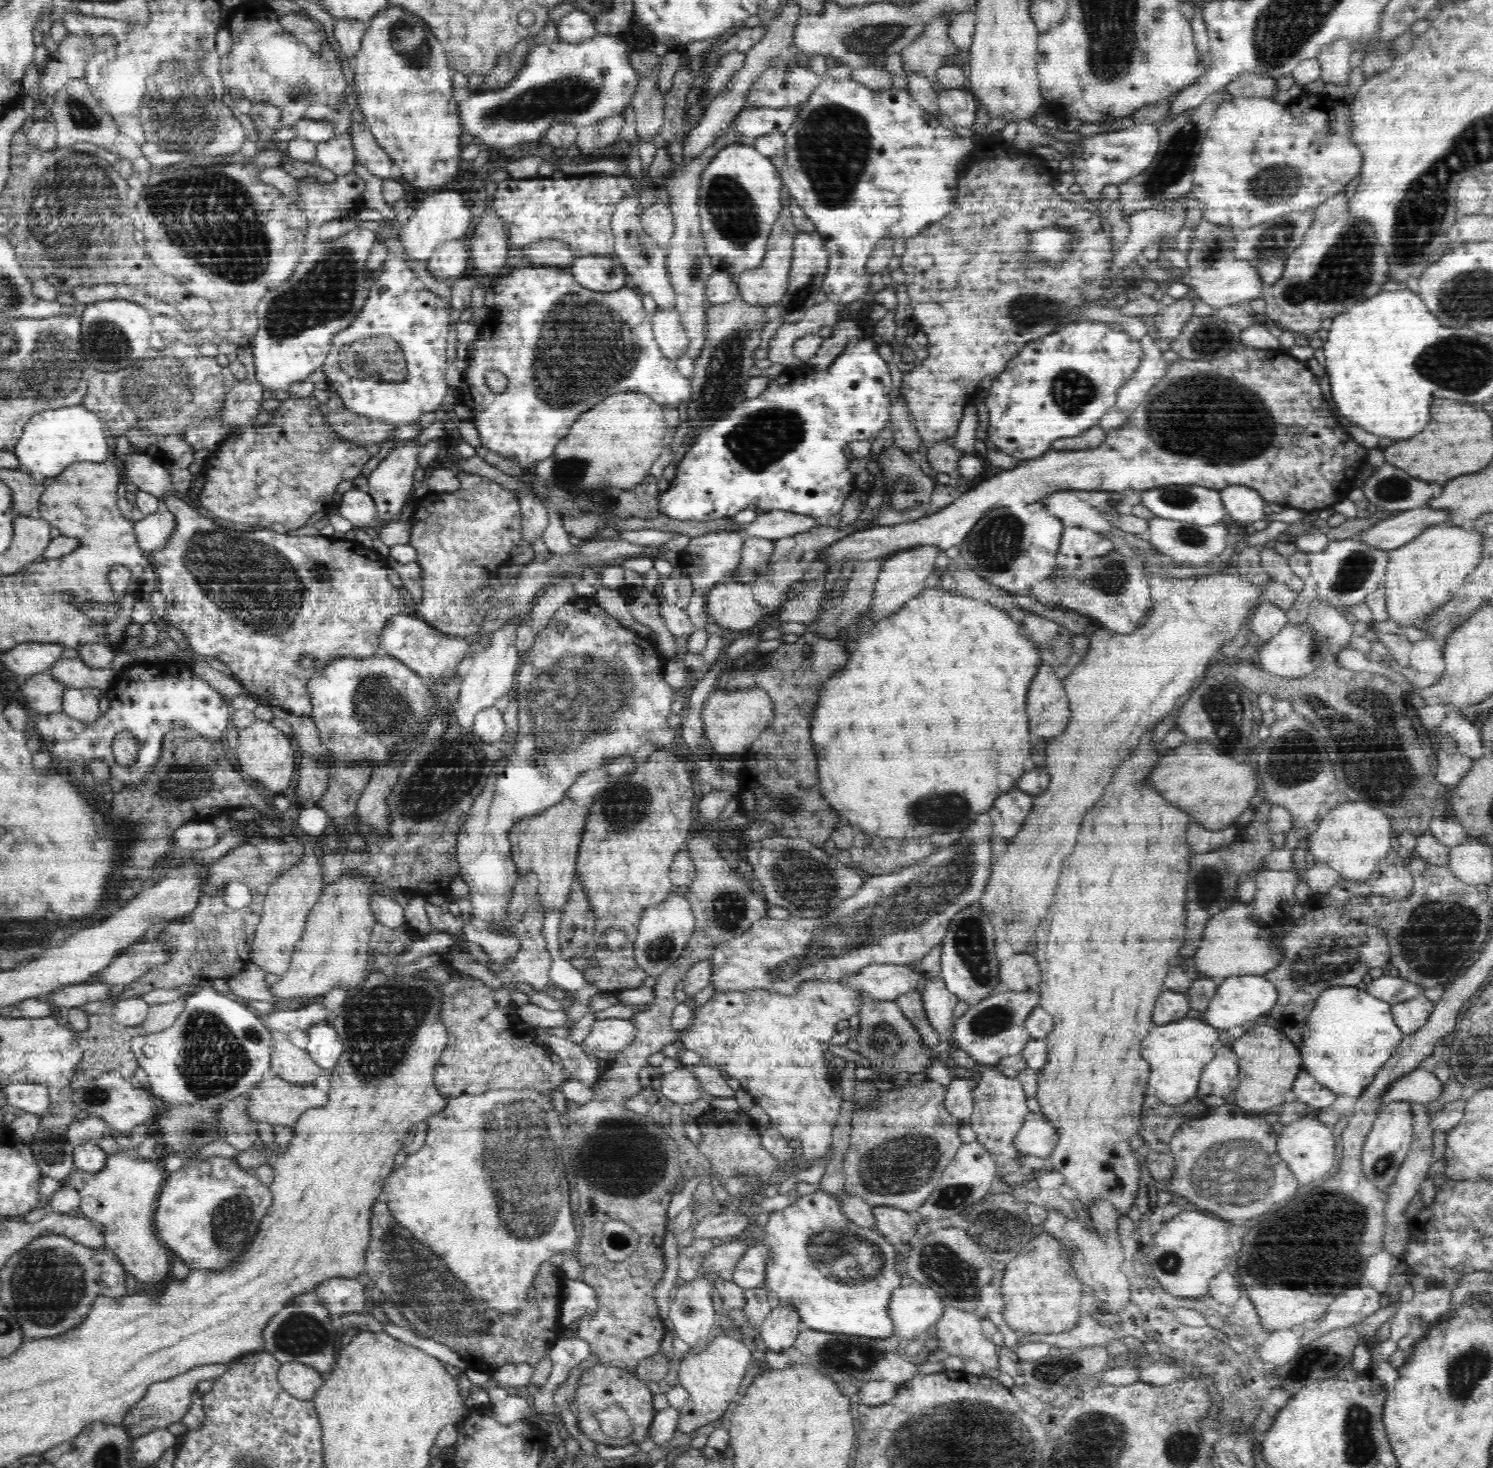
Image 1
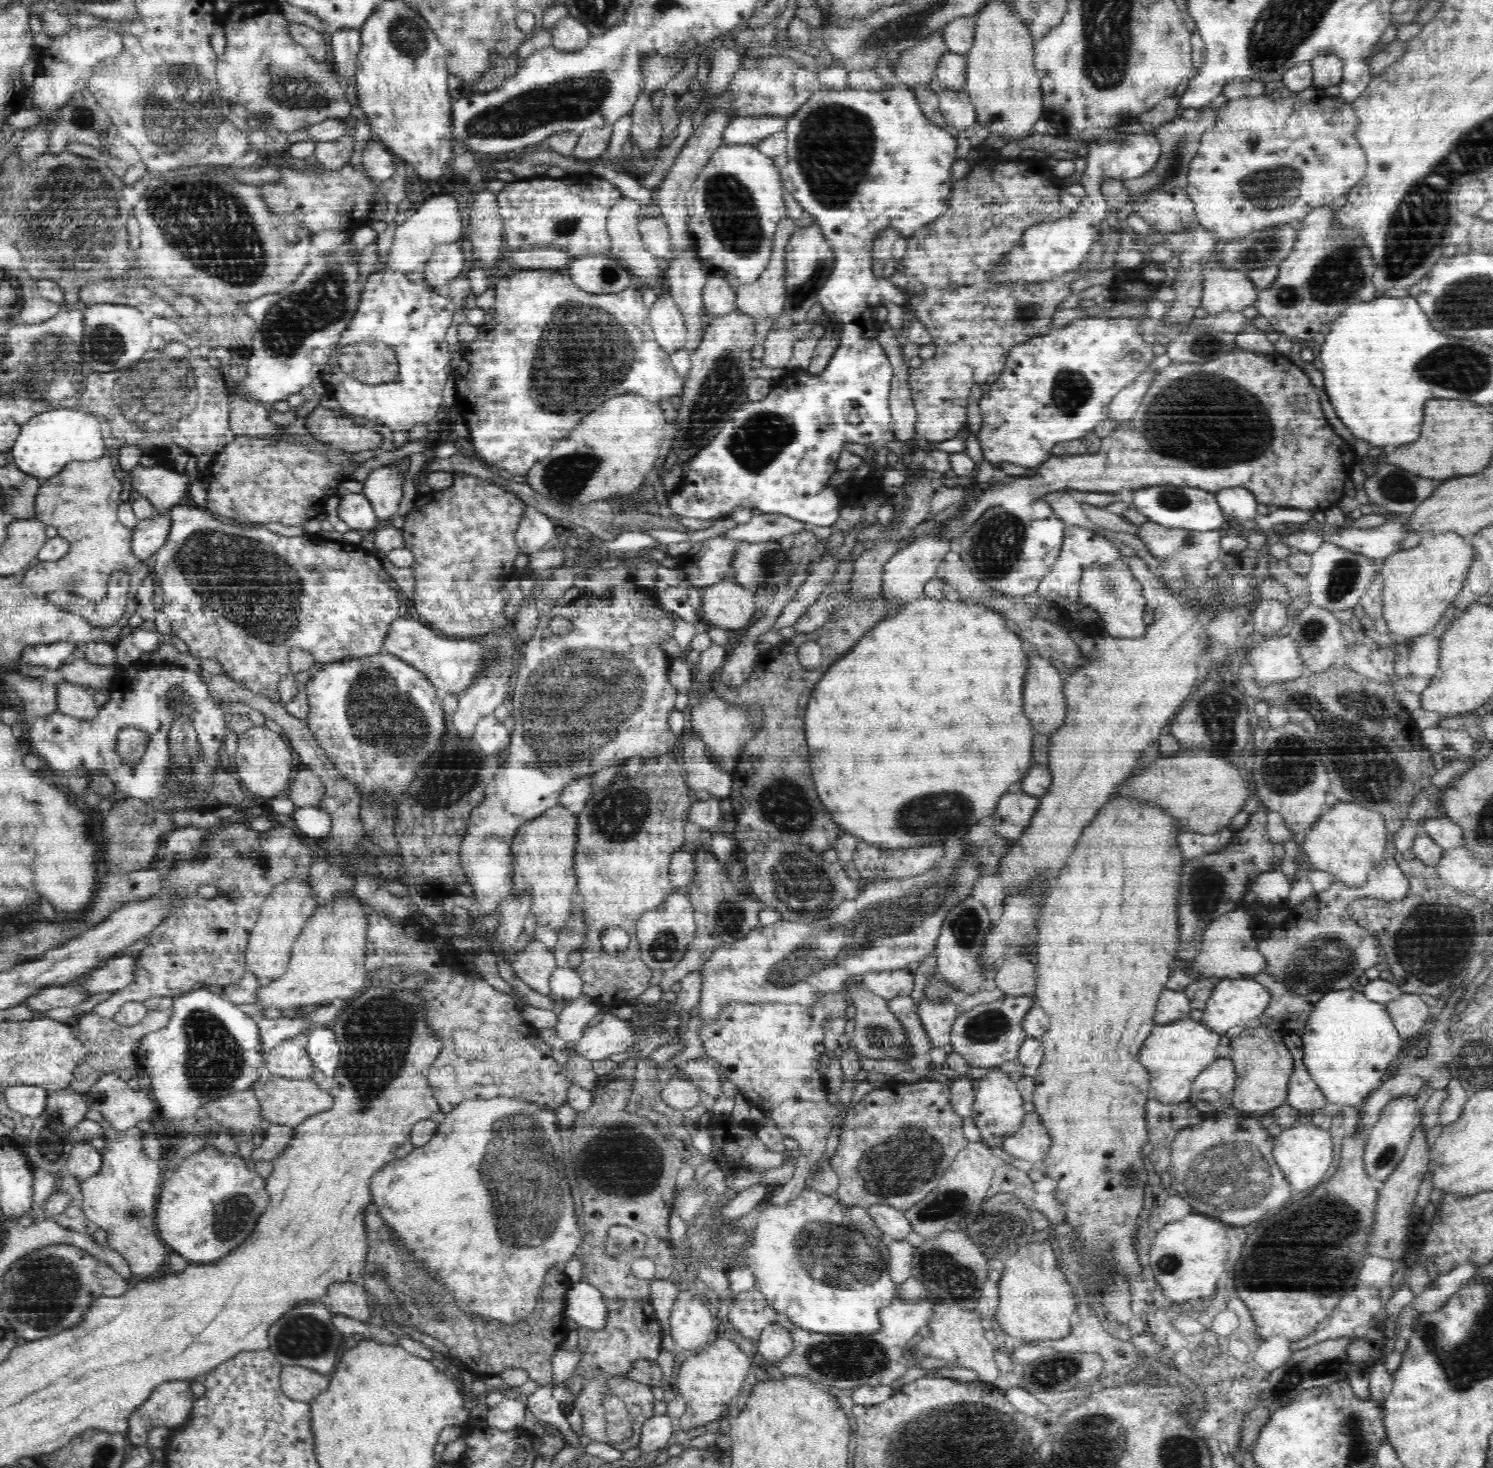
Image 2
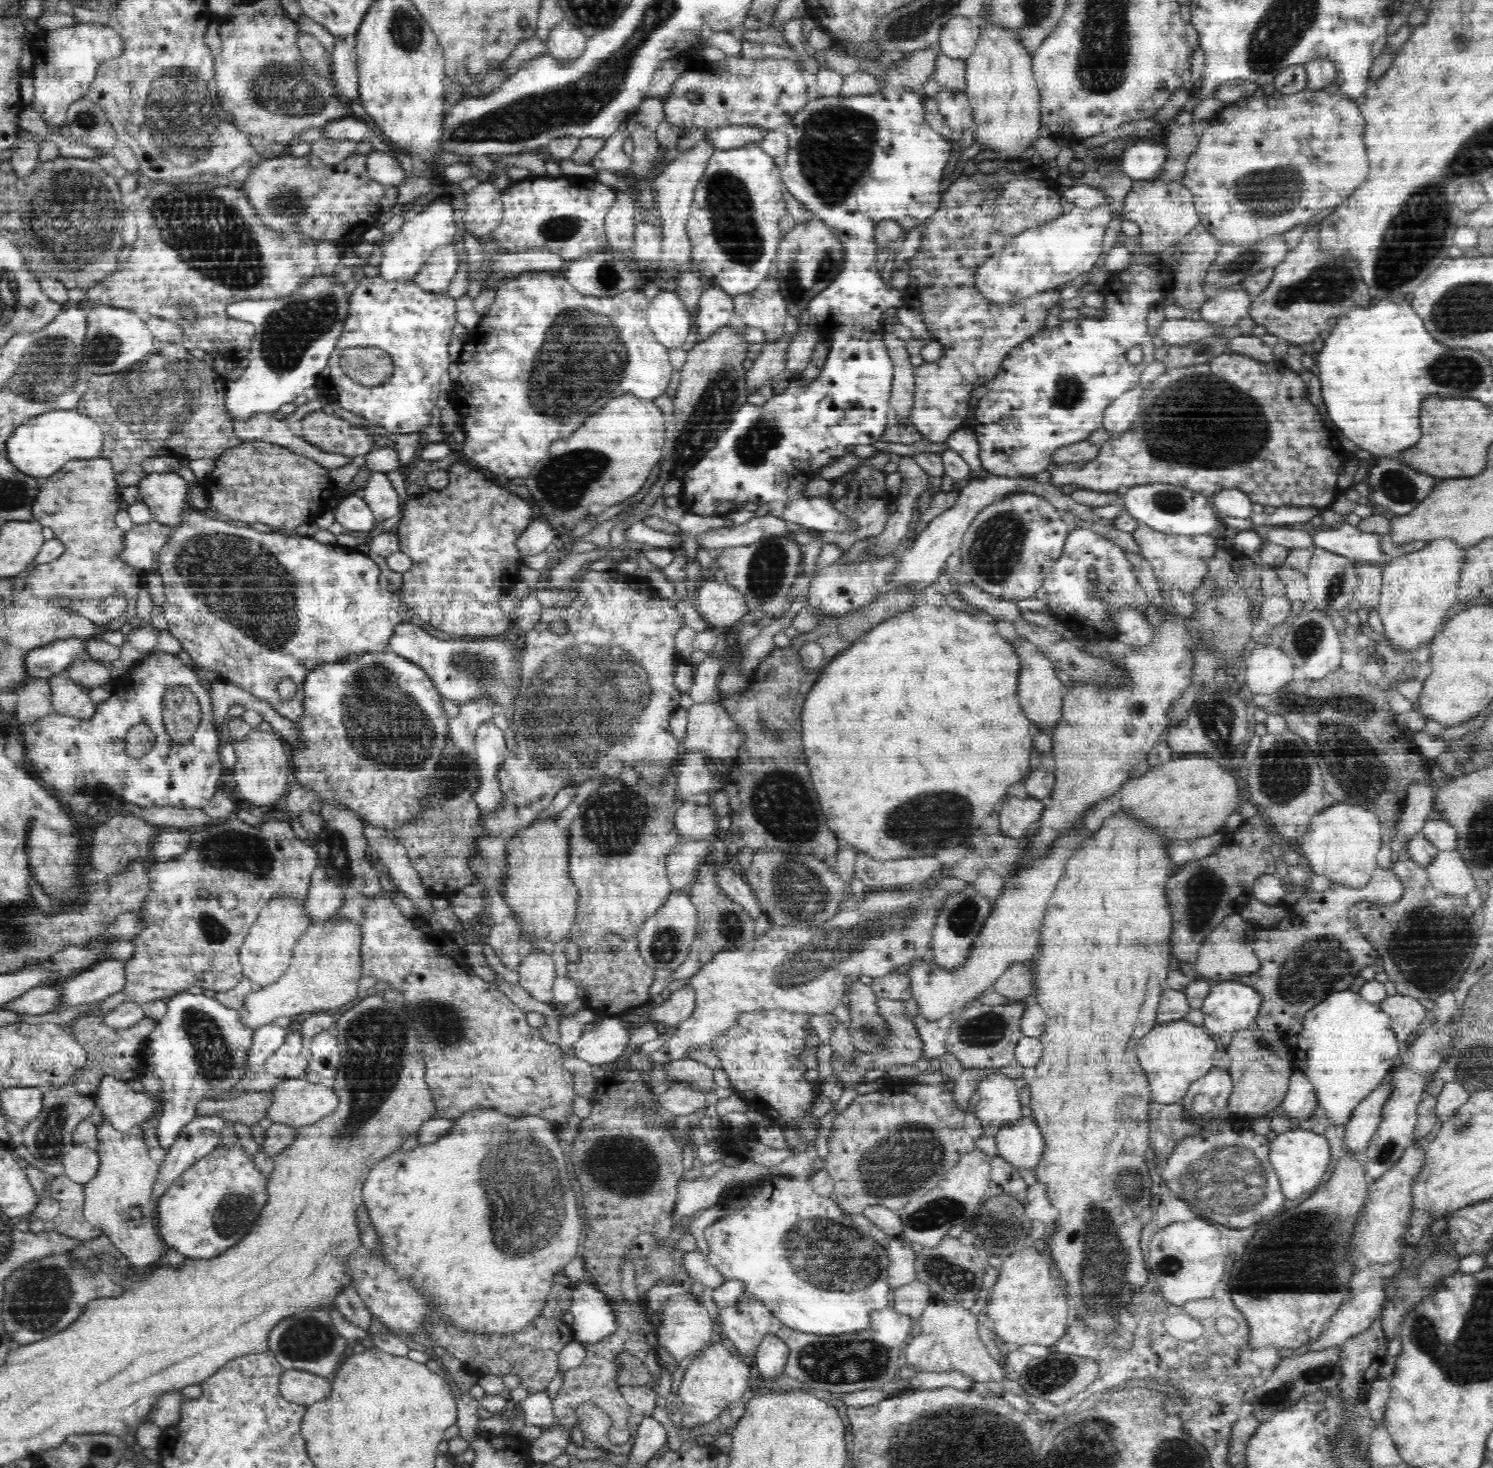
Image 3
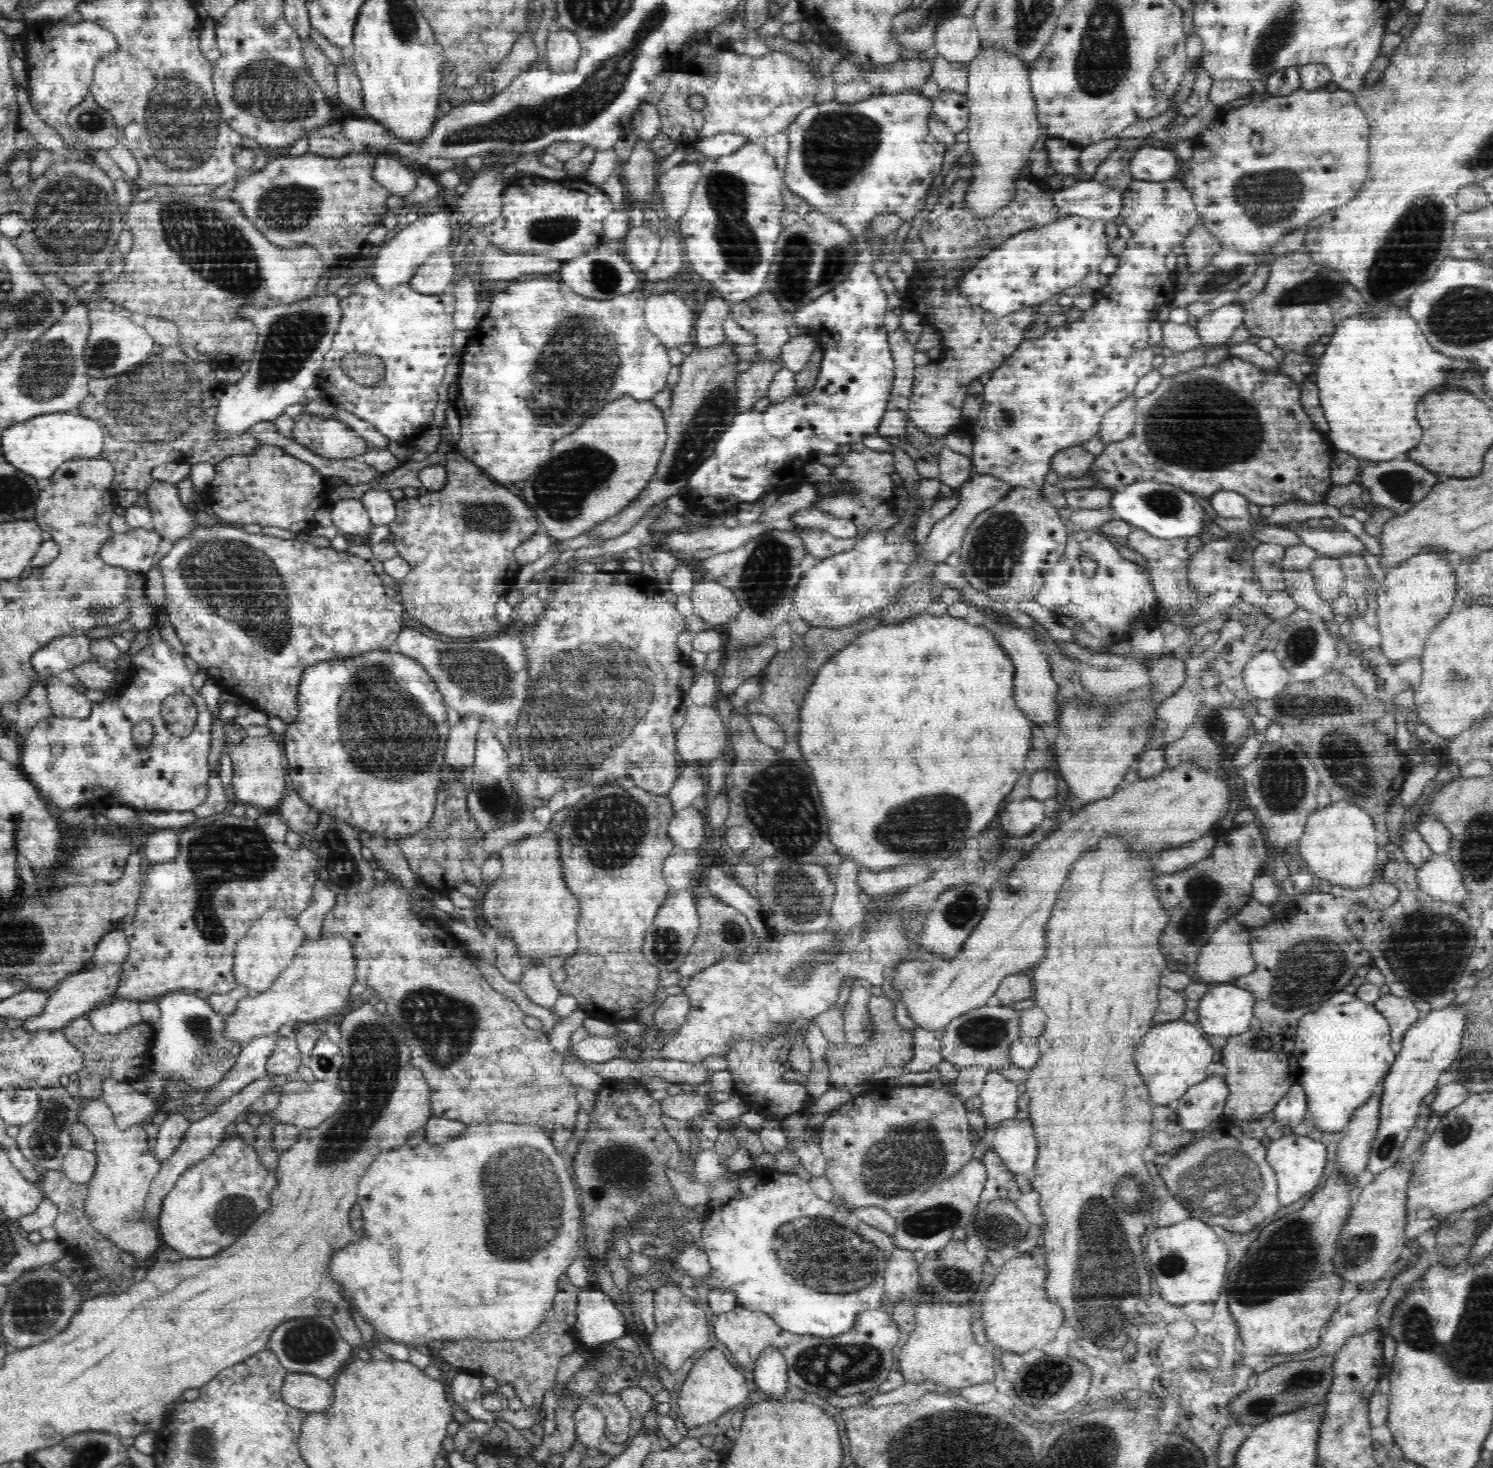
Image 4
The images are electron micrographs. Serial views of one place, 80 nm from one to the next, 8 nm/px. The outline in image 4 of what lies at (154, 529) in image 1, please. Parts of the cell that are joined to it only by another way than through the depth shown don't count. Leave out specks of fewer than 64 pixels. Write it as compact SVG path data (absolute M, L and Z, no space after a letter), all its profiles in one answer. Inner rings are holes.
M138 527L125 533L112 533L98 553L106 564L143 573L156 566L160 541L161 536L153 528Z

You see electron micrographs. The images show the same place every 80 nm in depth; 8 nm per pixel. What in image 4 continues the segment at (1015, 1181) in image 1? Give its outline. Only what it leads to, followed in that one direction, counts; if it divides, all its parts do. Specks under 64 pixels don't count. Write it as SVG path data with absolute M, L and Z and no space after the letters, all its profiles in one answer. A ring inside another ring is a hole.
M990 1070L980 1089L982 1100L979 1114L986 1121L988 1133L993 1132L998 1122L1014 1118L1018 1110L1018 1088L1014 1081L1006 1079L1002 1073Z

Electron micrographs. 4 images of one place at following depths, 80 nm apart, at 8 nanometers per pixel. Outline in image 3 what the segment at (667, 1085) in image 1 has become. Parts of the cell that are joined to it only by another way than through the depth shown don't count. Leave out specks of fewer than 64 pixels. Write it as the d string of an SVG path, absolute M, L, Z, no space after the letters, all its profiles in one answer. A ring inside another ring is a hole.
M676 1081L666 1092L658 1096L658 1103L667 1114L686 1116L694 1114L697 1110L705 1109L705 1092L701 1093L690 1089L686 1082Z

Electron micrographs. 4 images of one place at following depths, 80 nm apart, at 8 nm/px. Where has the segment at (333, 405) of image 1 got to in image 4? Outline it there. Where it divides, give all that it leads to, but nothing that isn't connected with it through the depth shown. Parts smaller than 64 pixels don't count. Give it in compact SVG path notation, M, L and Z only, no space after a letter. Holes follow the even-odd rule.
M302 413L295 419L291 439L330 460L359 459L369 450L364 438L334 416Z

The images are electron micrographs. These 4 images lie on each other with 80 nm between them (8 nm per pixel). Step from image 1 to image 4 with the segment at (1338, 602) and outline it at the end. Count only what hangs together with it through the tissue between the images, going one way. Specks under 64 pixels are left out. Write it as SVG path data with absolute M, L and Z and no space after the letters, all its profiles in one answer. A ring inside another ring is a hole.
M1319 555L1312 564L1310 564L1308 571L1314 577L1314 587L1316 591L1332 604L1333 600L1343 596L1341 594L1341 586L1343 585L1343 570L1337 557L1330 557L1328 555Z

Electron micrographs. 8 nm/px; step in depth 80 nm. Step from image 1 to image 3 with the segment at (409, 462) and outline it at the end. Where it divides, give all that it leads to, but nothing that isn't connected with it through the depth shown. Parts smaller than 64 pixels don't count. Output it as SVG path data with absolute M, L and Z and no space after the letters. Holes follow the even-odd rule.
M386 472L371 473L361 495L378 522L384 521L386 518L392 518L400 510L402 499L386 477Z

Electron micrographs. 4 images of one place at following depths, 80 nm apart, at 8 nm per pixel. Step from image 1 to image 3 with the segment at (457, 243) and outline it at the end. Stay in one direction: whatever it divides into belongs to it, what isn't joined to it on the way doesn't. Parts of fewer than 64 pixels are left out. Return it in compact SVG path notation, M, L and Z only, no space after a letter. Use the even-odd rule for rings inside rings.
M454 243L439 247L421 270L415 275L413 282L426 292L440 293L450 285L460 264L456 256Z

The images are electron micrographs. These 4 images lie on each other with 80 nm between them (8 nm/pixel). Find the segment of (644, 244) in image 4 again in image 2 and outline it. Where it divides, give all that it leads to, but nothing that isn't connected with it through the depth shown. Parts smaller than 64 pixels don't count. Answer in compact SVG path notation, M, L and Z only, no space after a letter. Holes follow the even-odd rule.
M662 216L656 218L642 217L639 230L644 247L648 249L650 254L658 257L658 259L669 257L670 233L668 233L668 225Z

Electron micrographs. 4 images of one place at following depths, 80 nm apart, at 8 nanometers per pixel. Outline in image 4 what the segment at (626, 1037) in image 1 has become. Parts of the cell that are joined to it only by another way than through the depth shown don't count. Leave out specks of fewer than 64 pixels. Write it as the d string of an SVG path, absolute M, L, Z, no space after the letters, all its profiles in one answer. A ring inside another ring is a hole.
M620 1033L613 1037L588 1035L585 1039L572 1045L572 1053L582 1061L605 1063L620 1055L620 1045L627 1039Z

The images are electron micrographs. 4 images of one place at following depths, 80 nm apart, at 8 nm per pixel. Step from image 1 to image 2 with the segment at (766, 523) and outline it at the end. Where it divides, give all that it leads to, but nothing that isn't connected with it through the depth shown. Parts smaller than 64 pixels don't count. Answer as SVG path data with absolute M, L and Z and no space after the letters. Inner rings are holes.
M762 513L754 515L750 521L737 524L735 528L726 530L721 536L730 540L744 542L764 542L769 540L780 540L788 534L797 534L805 530L806 522L794 520L789 516L778 513Z

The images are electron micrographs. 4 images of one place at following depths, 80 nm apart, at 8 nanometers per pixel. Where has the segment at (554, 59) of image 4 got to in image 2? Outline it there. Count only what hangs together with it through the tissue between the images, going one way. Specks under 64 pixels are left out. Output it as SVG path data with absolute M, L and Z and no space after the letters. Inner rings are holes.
M568 16L551 28L551 46L560 52L582 50L591 36L591 32L580 21Z

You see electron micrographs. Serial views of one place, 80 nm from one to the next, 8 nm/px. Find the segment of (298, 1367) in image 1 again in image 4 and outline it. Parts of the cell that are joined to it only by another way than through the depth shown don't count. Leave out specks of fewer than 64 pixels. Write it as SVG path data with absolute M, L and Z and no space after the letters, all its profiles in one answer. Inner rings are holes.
M288 1372L284 1378L281 1397L287 1405L310 1413L326 1409L334 1400L334 1387L329 1380L319 1376Z

